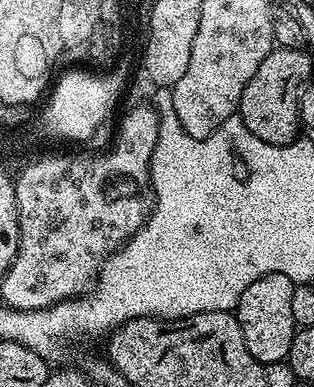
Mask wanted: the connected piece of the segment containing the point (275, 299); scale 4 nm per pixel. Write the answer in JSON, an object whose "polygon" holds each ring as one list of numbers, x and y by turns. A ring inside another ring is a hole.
{"polygon":[[270,273,258,277,258,281,248,286,246,293,242,293,236,302,234,314,240,322,242,337,246,337,246,349,250,349,250,357,259,363,283,363,288,358,290,345,298,330,293,314,296,286,290,277,286,277,286,273]]}

